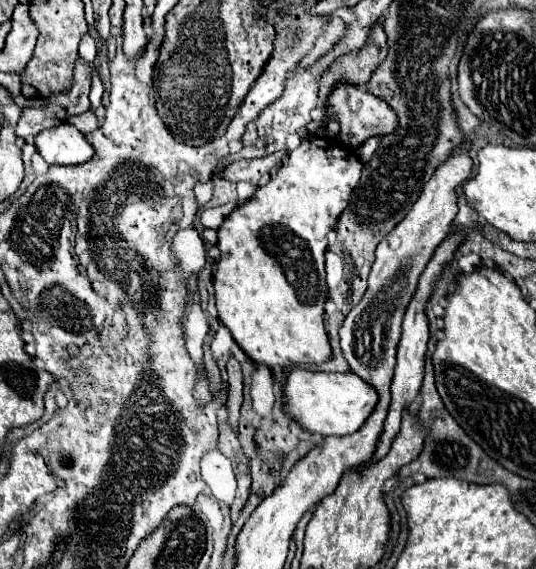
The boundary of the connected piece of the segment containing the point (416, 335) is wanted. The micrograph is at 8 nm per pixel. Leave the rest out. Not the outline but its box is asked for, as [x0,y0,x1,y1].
[367,234,463,464]

